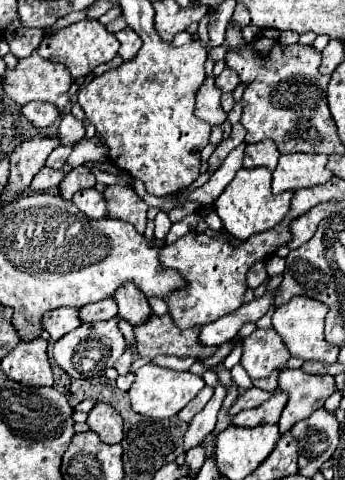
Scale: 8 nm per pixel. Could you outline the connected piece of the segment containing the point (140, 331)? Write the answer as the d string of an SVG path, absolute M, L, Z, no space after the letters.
M156 316L150 318L142 326L134 326L134 350L142 358L154 358L160 354L170 356L198 356L200 360L210 358L216 348L202 346L198 342L200 326L190 330L180 330L174 326L170 316Z

